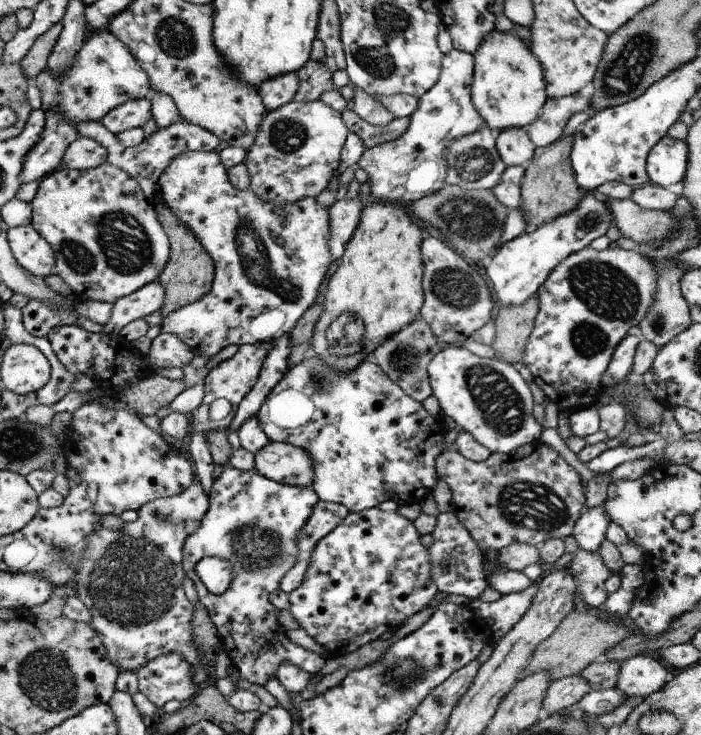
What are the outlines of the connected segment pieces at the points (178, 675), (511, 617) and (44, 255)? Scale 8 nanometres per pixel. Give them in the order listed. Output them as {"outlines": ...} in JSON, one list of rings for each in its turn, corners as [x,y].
{"outlines":[[[[178,653],[161,654],[136,673],[139,691],[160,710],[169,700],[188,700],[198,688],[193,681],[193,666]]],[[[537,580],[523,591],[502,595],[495,602],[485,603],[480,599],[474,599],[468,606],[476,613],[476,616],[484,620],[492,620],[491,629],[496,642],[506,636],[526,614],[538,590],[538,585]]],[[[31,224],[9,227],[7,239],[14,258],[23,269],[43,279],[54,272],[54,250]]]]}

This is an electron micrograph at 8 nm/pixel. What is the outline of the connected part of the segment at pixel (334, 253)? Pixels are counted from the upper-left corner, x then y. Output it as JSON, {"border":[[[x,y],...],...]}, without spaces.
{"border":[[[359,196],[353,200],[335,201],[329,212],[329,241],[331,259],[342,258],[346,243],[352,238],[353,230],[357,229],[363,204]]]}

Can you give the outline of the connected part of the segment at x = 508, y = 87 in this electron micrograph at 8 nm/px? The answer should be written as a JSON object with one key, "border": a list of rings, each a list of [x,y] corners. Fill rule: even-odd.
{"border":[[[494,29],[474,52],[475,67],[471,84],[471,99],[474,108],[480,113],[490,130],[498,134],[501,130],[526,127],[533,123],[542,112],[548,96],[545,91],[546,81],[542,72],[542,65],[531,51],[531,48],[520,39],[517,31],[504,33]]]}

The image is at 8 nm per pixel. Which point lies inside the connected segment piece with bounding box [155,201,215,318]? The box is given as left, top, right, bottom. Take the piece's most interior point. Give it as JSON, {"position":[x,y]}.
{"position":[188,274]}

